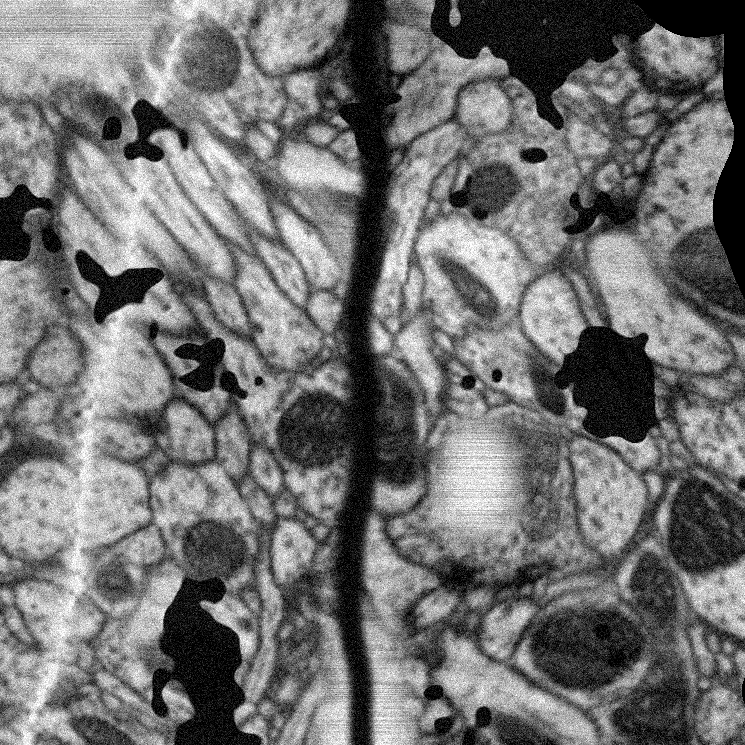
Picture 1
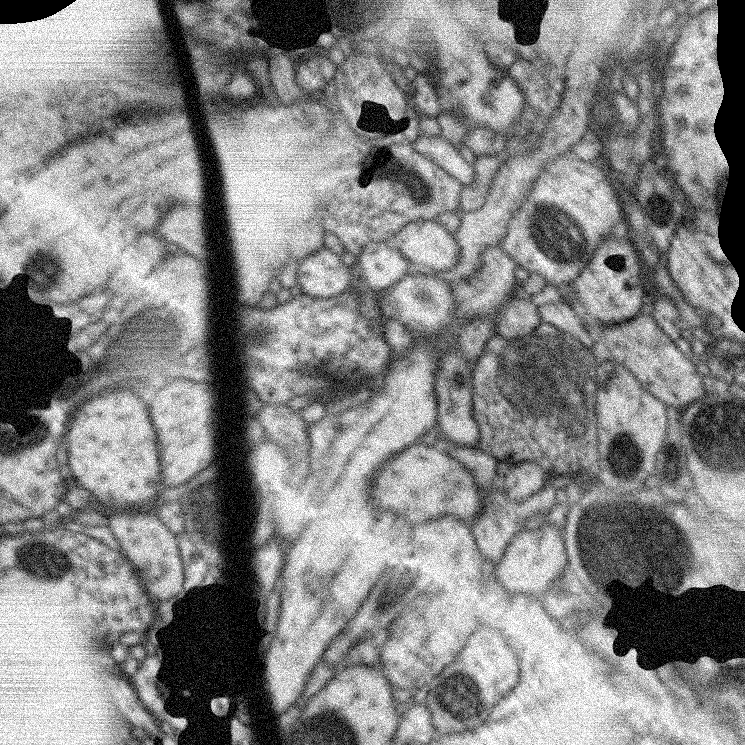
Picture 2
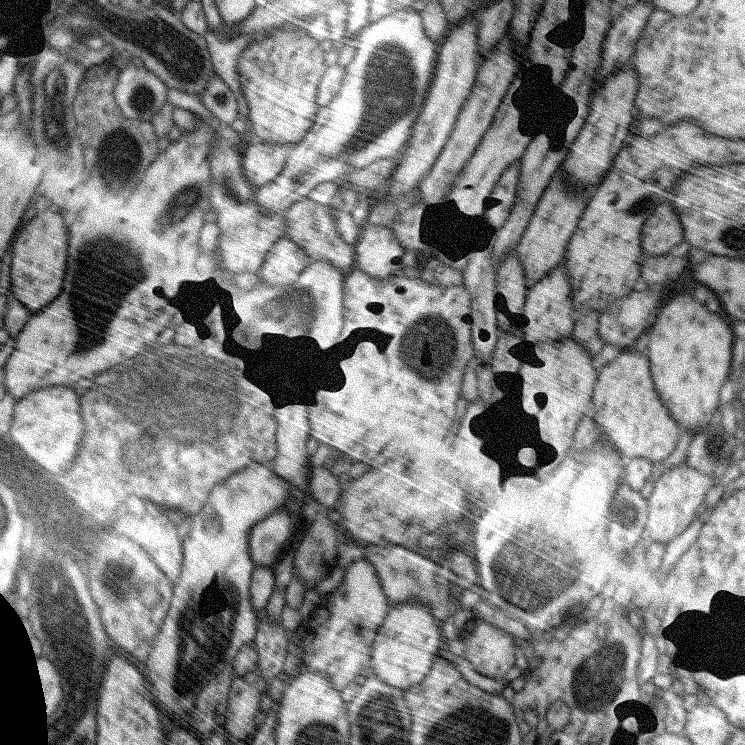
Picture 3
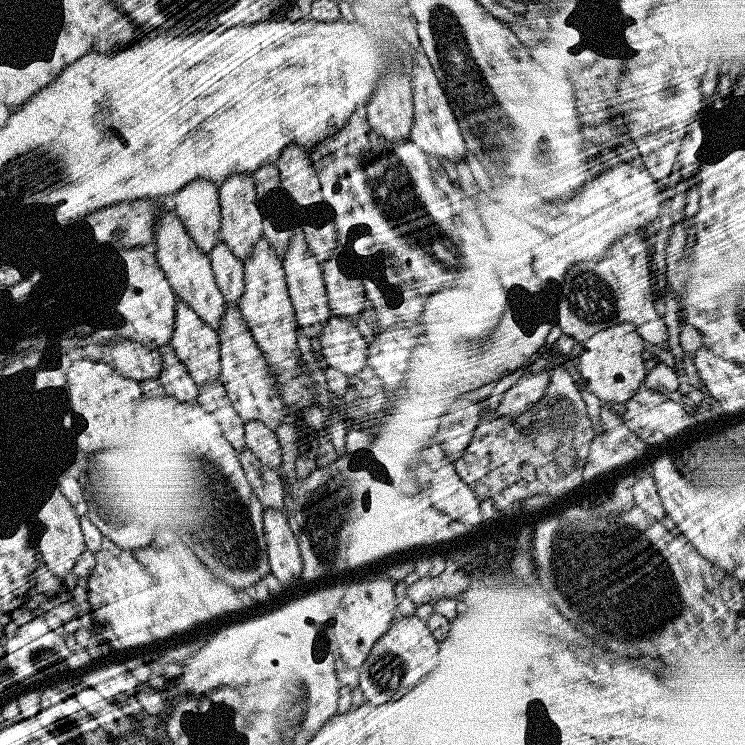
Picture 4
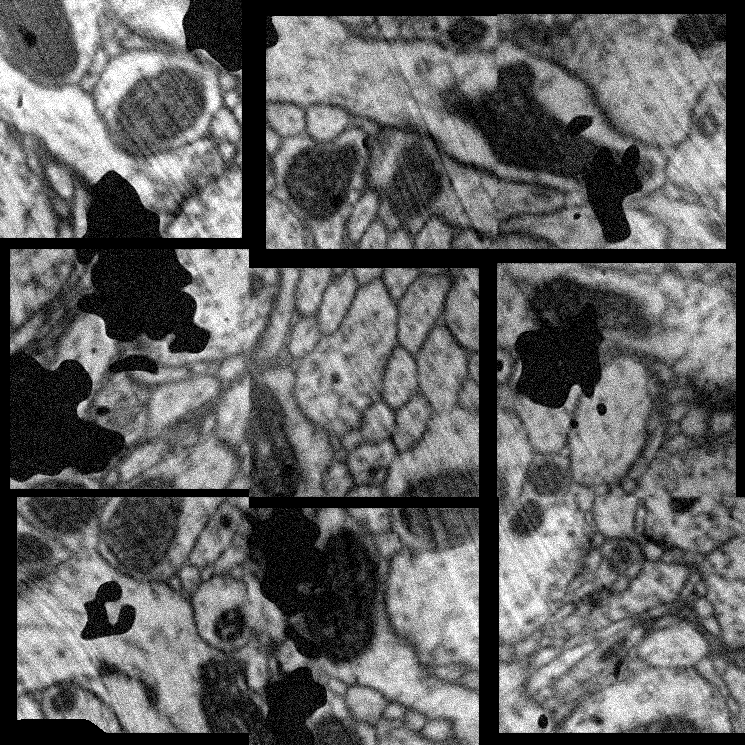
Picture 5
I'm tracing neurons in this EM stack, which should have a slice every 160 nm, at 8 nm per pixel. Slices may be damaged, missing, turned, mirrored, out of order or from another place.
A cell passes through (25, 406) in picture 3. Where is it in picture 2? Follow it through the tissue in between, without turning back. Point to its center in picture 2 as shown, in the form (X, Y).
(631, 425)

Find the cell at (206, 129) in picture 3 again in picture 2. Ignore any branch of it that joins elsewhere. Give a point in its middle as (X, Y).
(554, 234)

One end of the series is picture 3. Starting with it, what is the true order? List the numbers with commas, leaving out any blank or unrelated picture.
3, 1, 2, 4, 5

